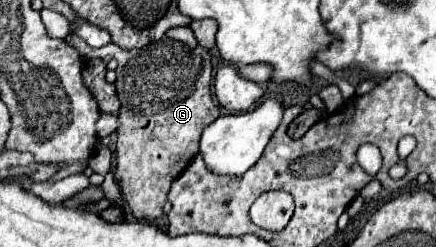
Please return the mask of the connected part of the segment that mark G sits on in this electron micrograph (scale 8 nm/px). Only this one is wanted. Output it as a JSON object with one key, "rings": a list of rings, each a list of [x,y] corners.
{"rings":[[[77,35],[66,37],[65,41],[76,48],[84,61],[94,58],[114,57],[118,61],[116,67],[116,91],[122,103],[120,109],[120,129],[118,129],[118,143],[116,143],[116,183],[122,189],[124,199],[130,205],[130,211],[136,219],[158,219],[162,217],[162,209],[166,203],[168,189],[172,181],[194,161],[198,155],[198,141],[202,129],[220,117],[220,107],[212,99],[212,61],[206,49],[196,47],[190,49],[178,41],[170,41],[162,37],[156,43],[150,43],[142,49],[118,49],[118,45],[110,43],[106,47],[92,48]]]}

